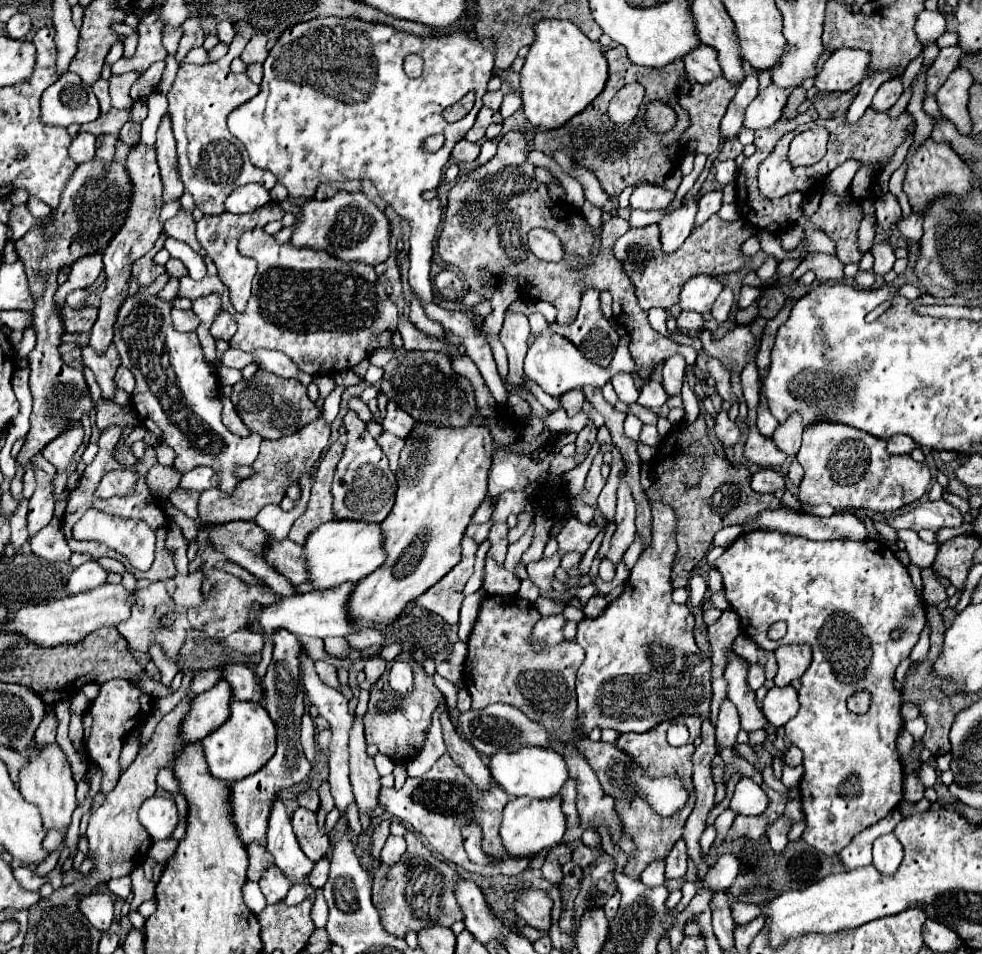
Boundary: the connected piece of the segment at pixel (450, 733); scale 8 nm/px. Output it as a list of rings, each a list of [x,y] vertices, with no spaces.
[[[443,710],[443,714],[441,714],[441,726],[443,726],[443,740],[445,740],[445,746],[447,746],[447,752],[451,754],[451,758],[465,770],[465,774],[481,790],[485,790],[491,782],[489,768],[483,764],[477,750],[473,746],[469,746],[469,742],[465,742],[465,738],[457,732],[453,722],[449,720],[447,710]]]

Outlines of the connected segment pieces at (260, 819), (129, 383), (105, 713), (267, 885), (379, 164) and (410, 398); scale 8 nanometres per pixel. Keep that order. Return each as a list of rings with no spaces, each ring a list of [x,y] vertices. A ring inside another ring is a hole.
[[[277,630],[277,634],[273,634],[273,644],[275,644],[273,646],[273,660],[267,668],[267,674],[265,674],[263,682],[265,682],[265,690],[267,690],[265,708],[267,708],[271,720],[277,726],[277,752],[257,774],[253,774],[249,778],[243,778],[241,782],[231,784],[233,818],[235,818],[235,824],[237,824],[239,836],[243,838],[245,844],[249,844],[251,840],[257,840],[259,844],[265,844],[269,806],[271,806],[273,798],[279,794],[279,790],[289,788],[289,786],[305,780],[307,774],[311,772],[311,762],[305,758],[303,748],[299,744],[303,700],[305,700],[305,692],[303,692],[301,680],[299,680],[299,676],[301,676],[299,674],[299,662],[297,662],[301,644],[287,630]]]
[[[119,366],[119,368],[117,368],[117,374],[115,374],[115,384],[117,384],[121,390],[125,390],[127,394],[131,394],[131,392],[133,392],[133,386],[135,386],[133,374],[131,374],[127,368]]]
[[[109,680],[105,682],[105,686],[101,686],[101,694],[93,700],[93,706],[89,706],[89,710],[83,714],[83,730],[85,730],[83,744],[89,760],[93,760],[103,774],[101,778],[103,794],[109,794],[119,780],[119,754],[125,736],[149,716],[149,708],[151,708],[151,696],[131,686],[127,680]]]
[[[269,866],[267,872],[259,880],[261,892],[267,898],[267,904],[275,904],[275,902],[283,900],[293,885],[293,882],[281,874],[281,870],[277,870],[277,866]]]
[[[315,18],[315,20],[301,22],[301,24],[295,24],[293,28],[285,30],[283,36],[277,40],[277,44],[271,48],[271,52],[269,52],[269,56],[267,56],[267,60],[265,60],[265,64],[263,64],[263,70],[265,70],[265,76],[263,76],[263,82],[261,82],[261,92],[259,92],[255,98],[251,98],[251,102],[247,102],[245,106],[239,106],[237,110],[233,110],[233,112],[229,114],[229,118],[227,118],[227,124],[229,124],[231,134],[237,136],[237,138],[243,142],[243,146],[245,146],[247,152],[249,152],[251,162],[253,162],[257,168],[263,168],[263,170],[273,172],[273,174],[277,176],[277,182],[287,188],[287,192],[289,192],[291,198],[313,198],[315,188],[317,188],[321,182],[345,182],[345,180],[351,180],[351,178],[357,178],[357,180],[359,180],[359,178],[369,178],[371,182],[375,182],[375,188],[377,188],[379,196],[381,196],[387,204],[391,204],[393,210],[395,210],[399,216],[403,216],[403,218],[407,218],[407,220],[411,222],[411,250],[409,250],[411,268],[409,268],[409,284],[411,284],[413,292],[417,294],[417,298],[419,298],[419,302],[421,302],[425,314],[427,314],[431,320],[439,322],[439,324],[443,326],[443,330],[447,330],[447,332],[451,332],[453,336],[461,338],[461,346],[465,346],[467,356],[477,364],[477,368],[479,368],[479,372],[481,372],[481,376],[485,378],[485,384],[487,384],[487,388],[491,390],[495,402],[501,404],[501,406],[505,406],[505,412],[511,414],[511,412],[507,410],[507,396],[509,396],[509,394],[507,394],[507,390],[505,390],[505,386],[503,386],[503,382],[501,382],[501,378],[499,378],[499,372],[497,372],[497,368],[495,368],[495,360],[493,360],[491,348],[489,348],[487,340],[477,332],[475,322],[473,322],[465,312],[445,310],[445,308],[441,308],[441,306],[437,306],[437,304],[433,302],[433,284],[431,284],[431,280],[429,280],[429,264],[431,264],[431,256],[433,256],[435,232],[437,232],[437,226],[439,226],[439,222],[441,222],[441,204],[439,204],[437,198],[431,198],[431,200],[425,198],[427,192],[431,192],[431,190],[437,188],[439,178],[441,178],[441,170],[443,170],[445,162],[449,160],[449,154],[451,154],[453,146],[455,146],[455,144],[465,136],[465,132],[473,126],[475,116],[477,116],[479,108],[483,106],[481,96],[487,92],[487,82],[489,82],[489,78],[493,76],[493,42],[479,42],[479,40],[473,40],[473,38],[469,38],[465,32],[443,34],[443,36],[437,36],[437,38],[417,38],[417,36],[413,36],[413,34],[397,32],[397,30],[393,30],[391,26],[373,24],[373,22],[363,22],[363,20],[357,20],[357,18]],[[409,52],[419,54],[419,56],[423,58],[423,62],[425,62],[423,74],[421,74],[419,78],[407,78],[407,74],[403,72],[403,58],[405,58]],[[469,90],[475,90],[475,94],[477,94],[477,100],[475,100],[473,110],[471,110],[465,118],[461,118],[459,122],[449,124],[449,122],[443,118],[443,110],[445,110],[447,106],[455,104],[457,100],[461,100]],[[431,134],[443,134],[443,136],[445,136],[443,148],[437,150],[437,152],[433,152],[433,154],[429,154],[429,152],[425,152],[425,150],[421,148],[423,140],[425,140],[427,136],[431,136]]]
[[[399,350],[397,356],[383,368],[381,392],[395,400],[405,412],[419,422],[435,422],[447,426],[465,426],[475,418],[473,386],[467,378],[451,368],[451,360],[441,352],[407,352]]]

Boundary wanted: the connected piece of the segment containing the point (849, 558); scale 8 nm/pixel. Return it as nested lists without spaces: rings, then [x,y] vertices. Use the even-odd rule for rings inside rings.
[[[751,530],[743,532],[717,558],[715,568],[723,576],[727,602],[739,614],[743,632],[749,634],[757,646],[777,650],[781,644],[809,644],[813,650],[811,666],[801,678],[801,708],[783,728],[787,740],[803,752],[805,774],[799,782],[801,808],[807,822],[803,840],[825,856],[839,854],[857,832],[885,818],[903,800],[905,772],[897,752],[903,716],[901,690],[895,688],[895,668],[909,656],[927,624],[917,588],[895,552],[879,540],[815,542],[795,534]],[[905,614],[911,614],[911,618],[907,620]],[[779,620],[787,622],[787,634],[783,640],[773,642],[767,638],[767,628]],[[893,630],[901,630],[897,640],[891,636]],[[863,690],[871,694],[869,712],[849,712],[847,700]]]

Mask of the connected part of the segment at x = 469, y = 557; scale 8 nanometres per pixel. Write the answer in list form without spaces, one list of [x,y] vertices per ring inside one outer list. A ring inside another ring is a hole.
[[[463,536],[461,546],[463,546],[463,558],[459,560],[459,564],[451,568],[449,574],[445,574],[445,578],[437,582],[437,586],[431,586],[425,594],[421,594],[421,598],[415,600],[419,606],[439,614],[449,624],[457,624],[459,620],[459,608],[463,602],[461,590],[473,574],[475,552],[479,548],[479,544],[469,536]]]

